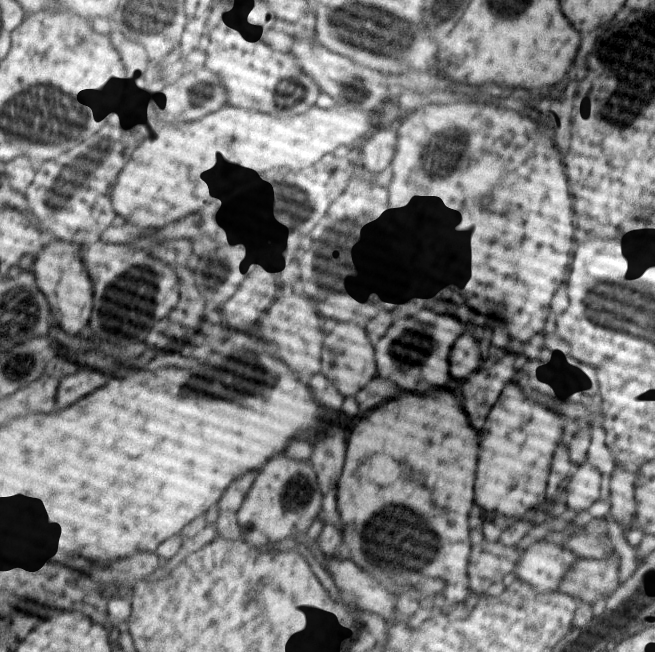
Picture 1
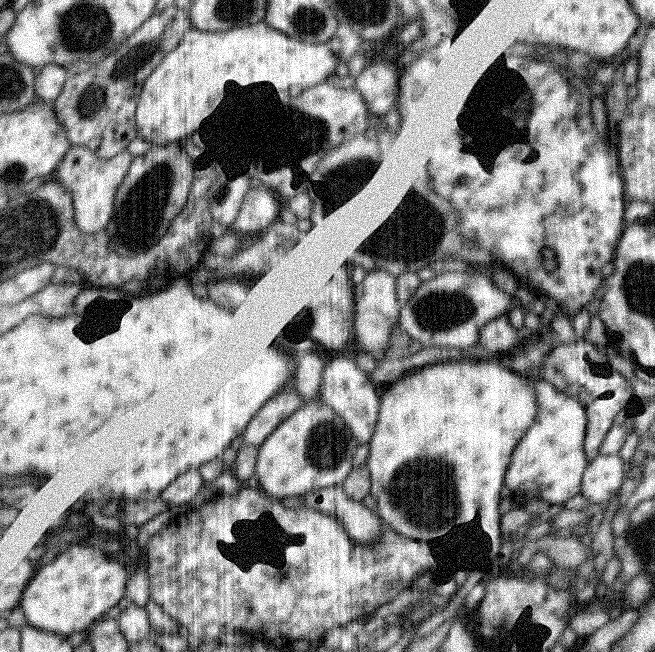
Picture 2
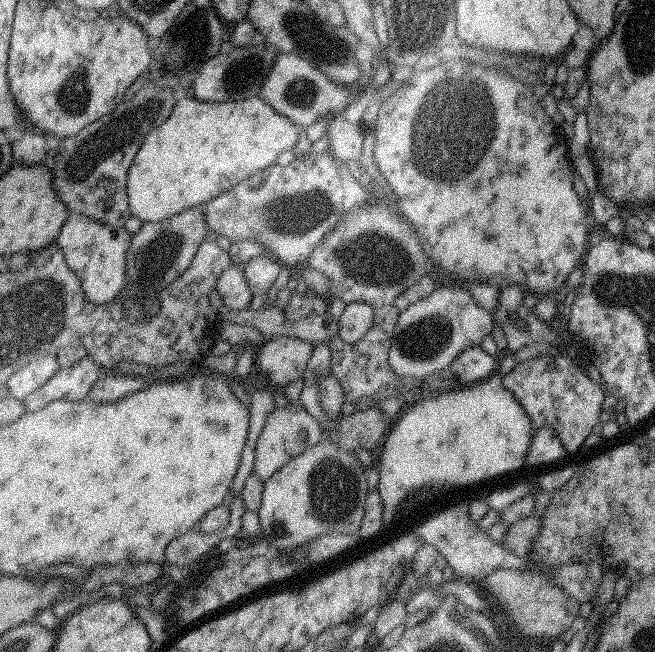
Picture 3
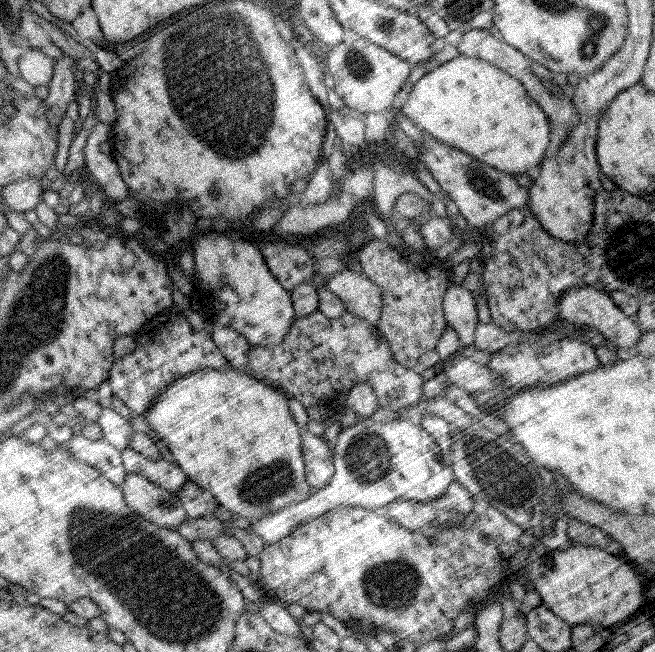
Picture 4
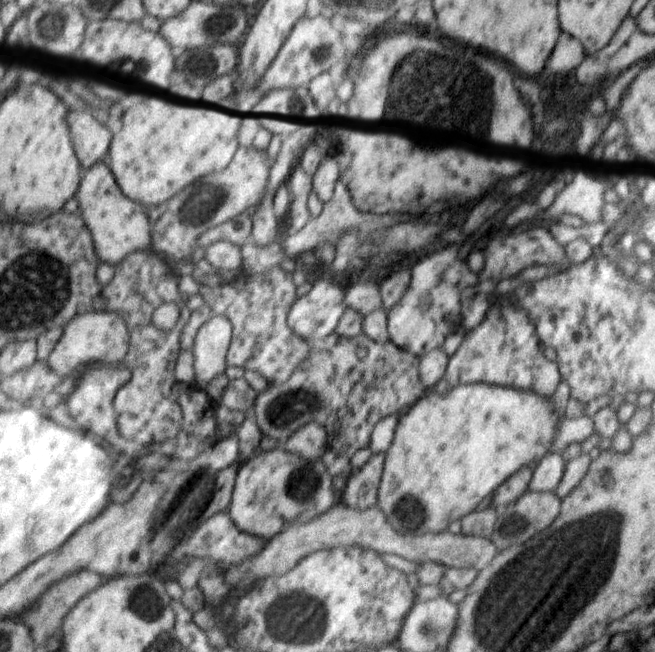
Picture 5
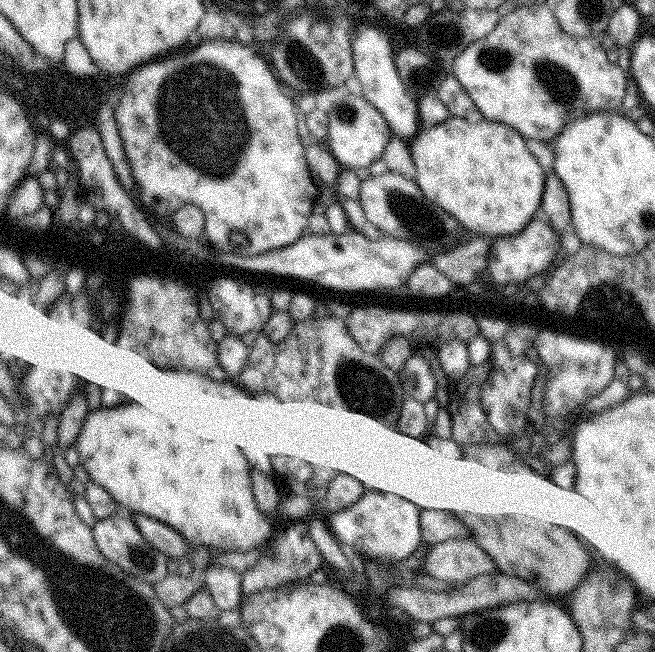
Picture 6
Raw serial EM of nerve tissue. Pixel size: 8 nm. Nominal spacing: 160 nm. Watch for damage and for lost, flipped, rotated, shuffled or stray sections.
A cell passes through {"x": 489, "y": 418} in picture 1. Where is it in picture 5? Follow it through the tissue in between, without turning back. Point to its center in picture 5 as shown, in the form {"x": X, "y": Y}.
{"x": 545, "y": 478}

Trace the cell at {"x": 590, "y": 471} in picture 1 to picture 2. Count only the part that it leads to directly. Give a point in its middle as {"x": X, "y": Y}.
{"x": 602, "y": 477}

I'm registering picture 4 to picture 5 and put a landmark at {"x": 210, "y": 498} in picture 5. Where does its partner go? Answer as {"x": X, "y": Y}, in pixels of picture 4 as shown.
{"x": 470, "y": 464}

